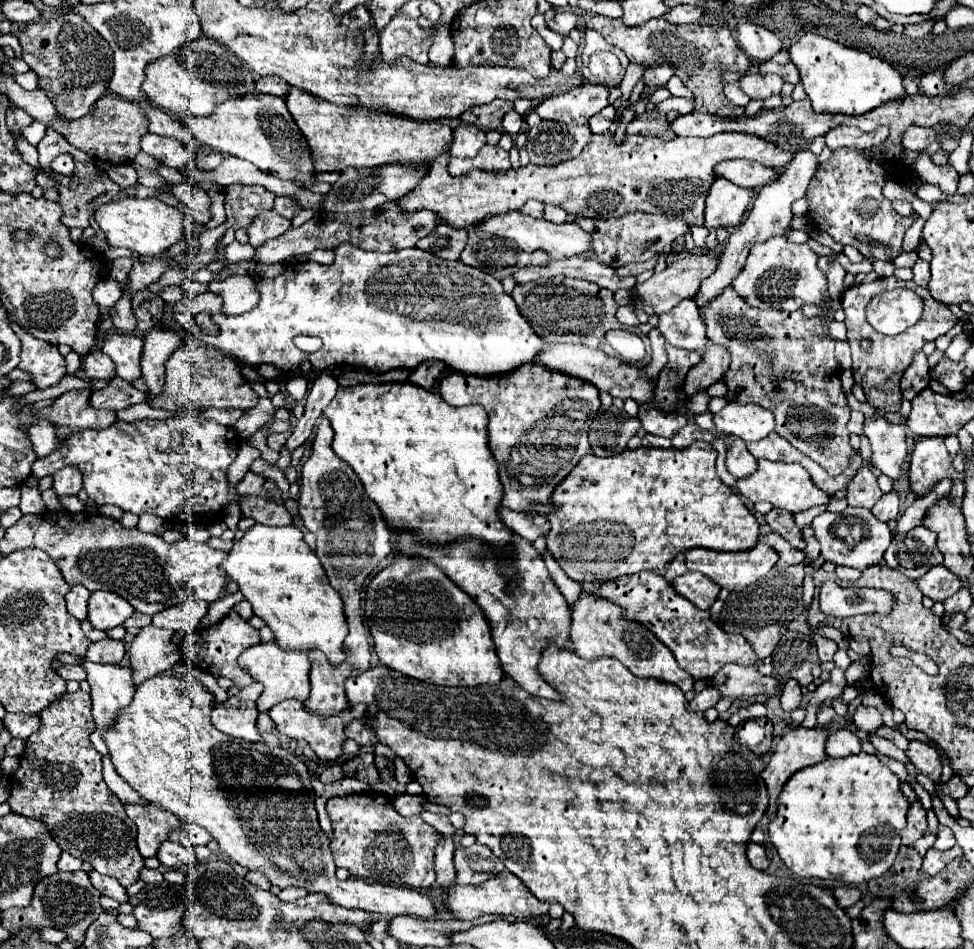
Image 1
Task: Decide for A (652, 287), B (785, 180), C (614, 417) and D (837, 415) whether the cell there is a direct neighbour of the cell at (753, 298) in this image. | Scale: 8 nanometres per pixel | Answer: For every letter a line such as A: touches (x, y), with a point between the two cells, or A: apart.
A: apart
B: touches (750, 250)
C: apart
D: touches (761, 309)

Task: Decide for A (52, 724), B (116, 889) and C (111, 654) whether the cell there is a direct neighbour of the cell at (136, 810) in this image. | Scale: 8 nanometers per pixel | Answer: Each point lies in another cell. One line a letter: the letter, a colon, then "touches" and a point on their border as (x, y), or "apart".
A: touches (136, 829)
B: apart
C: apart

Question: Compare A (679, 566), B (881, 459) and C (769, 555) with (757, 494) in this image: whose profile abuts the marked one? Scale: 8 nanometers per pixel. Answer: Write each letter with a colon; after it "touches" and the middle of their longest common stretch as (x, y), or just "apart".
A: apart
B: apart
C: apart

